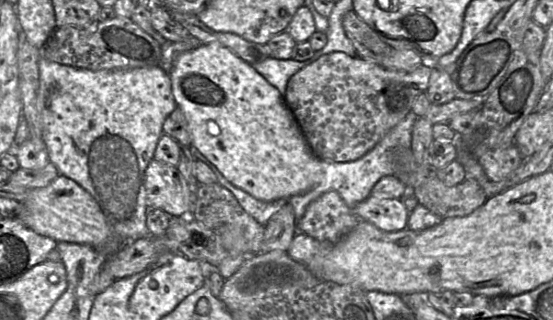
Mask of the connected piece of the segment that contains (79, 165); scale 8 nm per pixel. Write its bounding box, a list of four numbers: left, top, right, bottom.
[36,56,177,242]

